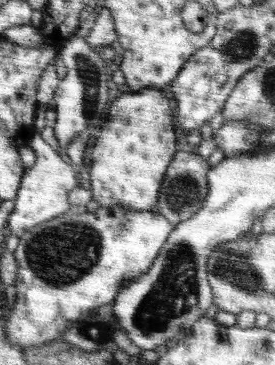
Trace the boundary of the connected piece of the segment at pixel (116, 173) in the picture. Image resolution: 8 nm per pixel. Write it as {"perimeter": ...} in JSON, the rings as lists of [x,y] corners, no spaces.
{"perimeter":[[[147,87],[137,92],[121,94],[109,106],[109,119],[100,129],[91,149],[91,192],[99,207],[123,208],[130,211],[147,211],[157,204],[160,186],[165,178],[167,166],[177,151],[177,135],[173,122],[173,100],[163,94],[161,88]]]}

